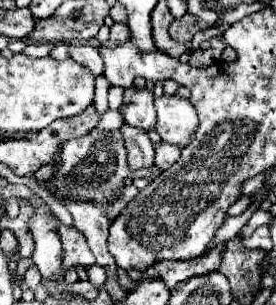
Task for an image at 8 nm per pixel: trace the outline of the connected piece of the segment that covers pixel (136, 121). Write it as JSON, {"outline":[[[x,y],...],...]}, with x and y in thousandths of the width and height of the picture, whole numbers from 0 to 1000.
{"outline":[[[536,289],[486,295],[478,321],[457,341],[449,387],[457,387],[457,407],[493,413],[493,420],[522,420],[522,426],[536,426],[543,413],[565,407],[558,315],[551,315],[551,302]]]}

